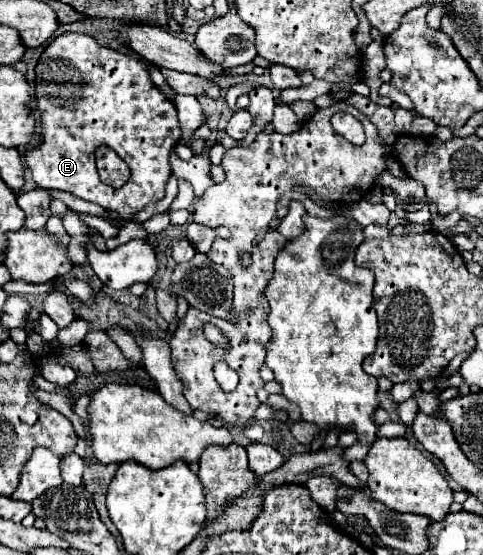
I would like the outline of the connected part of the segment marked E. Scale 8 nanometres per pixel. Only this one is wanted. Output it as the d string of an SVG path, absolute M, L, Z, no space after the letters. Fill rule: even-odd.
M63 33L45 47L35 67L35 75L45 75L35 81L37 111L41 113L41 145L25 151L23 159L33 175L33 181L43 189L71 191L79 199L101 205L103 209L119 213L123 219L135 217L143 207L165 197L165 185L171 177L171 151L179 145L181 125L177 109L151 81L147 63L121 51L99 45L93 37L83 33ZM97 147L111 147L131 169L129 181L121 189L107 187L95 167Z

